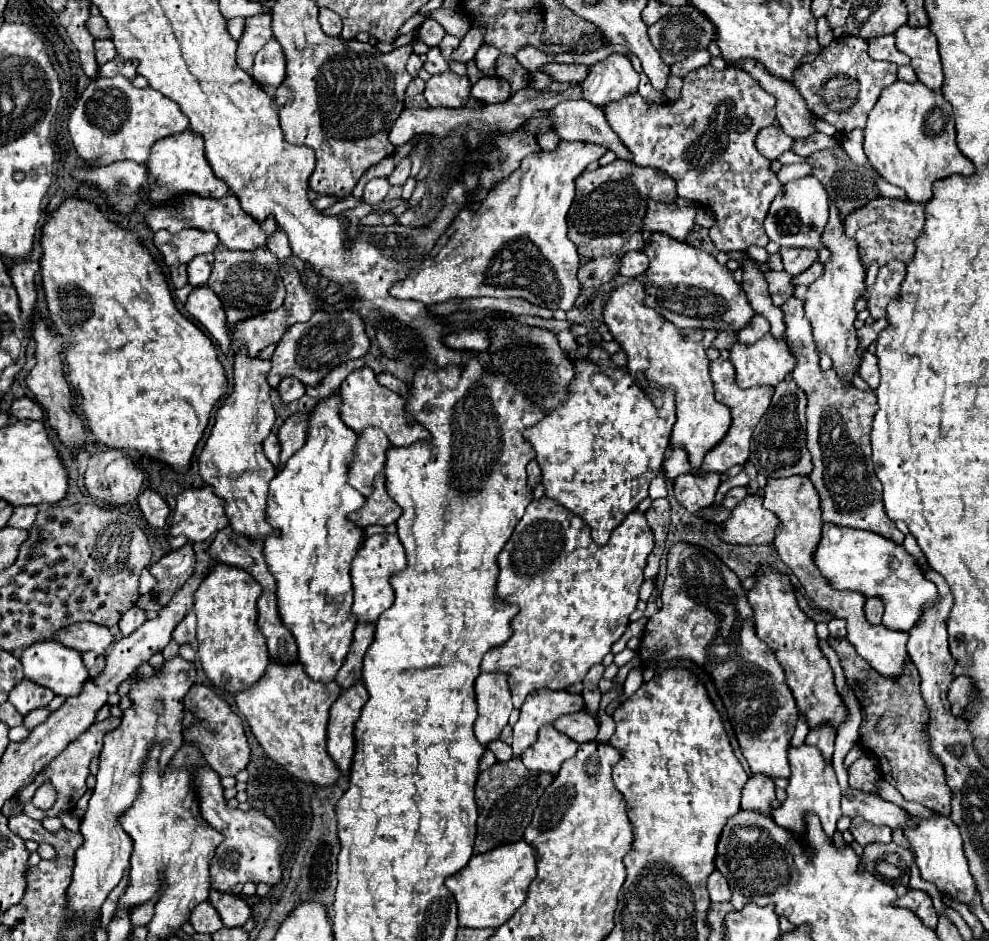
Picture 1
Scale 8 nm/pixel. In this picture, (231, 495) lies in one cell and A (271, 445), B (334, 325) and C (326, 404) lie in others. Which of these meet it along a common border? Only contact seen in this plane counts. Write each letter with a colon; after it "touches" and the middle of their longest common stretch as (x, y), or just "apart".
A: touches (264, 452)
B: touches (267, 373)
C: touches (266, 503)

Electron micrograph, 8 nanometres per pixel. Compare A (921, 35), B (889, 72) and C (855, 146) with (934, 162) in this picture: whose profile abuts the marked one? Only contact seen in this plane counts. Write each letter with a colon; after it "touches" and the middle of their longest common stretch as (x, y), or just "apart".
A: touches (928, 86)
B: touches (876, 101)
C: touches (863, 147)

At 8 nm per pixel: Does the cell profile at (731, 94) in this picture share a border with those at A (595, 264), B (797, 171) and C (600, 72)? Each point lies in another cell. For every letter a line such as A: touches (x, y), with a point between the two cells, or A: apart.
A: touches (662, 171)
B: touches (779, 179)
C: touches (618, 99)

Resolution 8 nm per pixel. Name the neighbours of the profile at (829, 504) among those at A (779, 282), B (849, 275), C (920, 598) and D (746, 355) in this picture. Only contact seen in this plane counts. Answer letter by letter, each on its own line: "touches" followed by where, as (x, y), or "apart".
A: touches (786, 300)
B: touches (810, 327)
C: touches (864, 529)
D: touches (791, 354)

